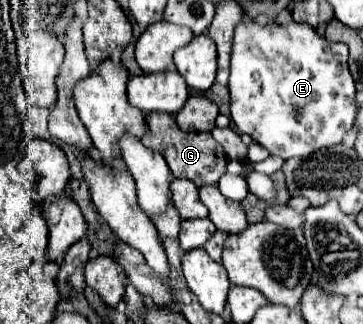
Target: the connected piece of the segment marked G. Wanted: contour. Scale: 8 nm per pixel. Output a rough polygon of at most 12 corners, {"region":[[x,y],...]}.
{"region":[[165,112],[145,116],[141,142],[175,178],[217,184],[227,156],[209,132],[183,132]]}

